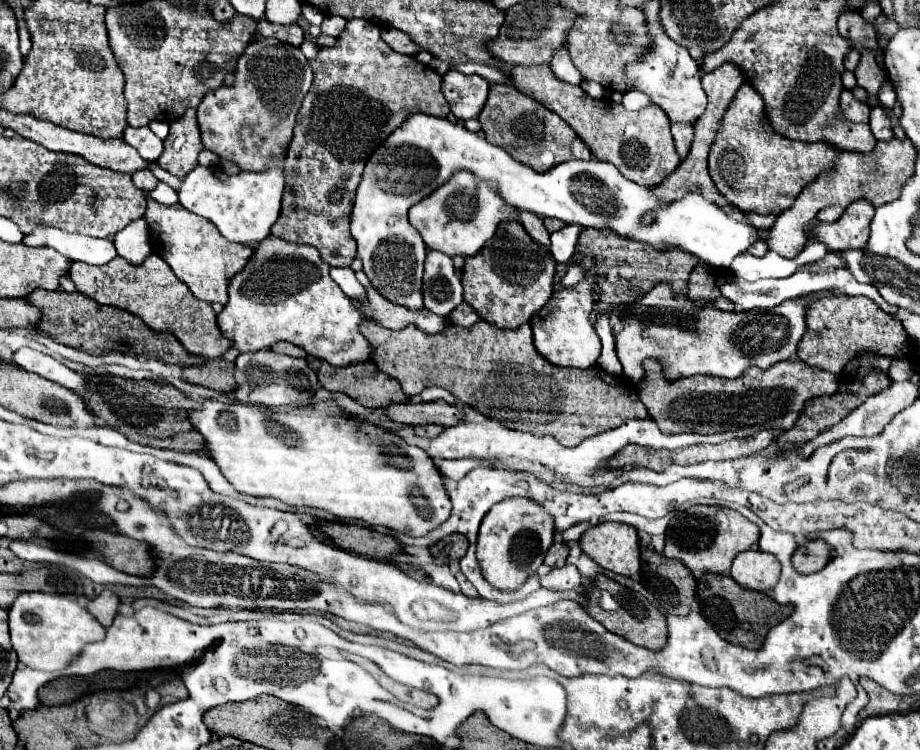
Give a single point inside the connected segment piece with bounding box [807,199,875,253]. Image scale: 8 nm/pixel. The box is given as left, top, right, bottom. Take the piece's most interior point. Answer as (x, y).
(851, 231)

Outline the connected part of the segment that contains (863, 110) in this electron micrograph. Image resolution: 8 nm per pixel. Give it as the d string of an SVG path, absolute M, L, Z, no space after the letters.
M847 89L841 93L841 109L843 109L843 115L849 121L855 121L855 123L867 123L869 121L871 107L863 101L857 101L853 97L853 93L847 91Z

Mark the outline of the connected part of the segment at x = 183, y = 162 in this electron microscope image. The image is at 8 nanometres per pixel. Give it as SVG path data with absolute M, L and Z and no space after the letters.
M187 109L183 117L171 123L171 131L165 139L165 149L157 159L157 165L171 175L185 177L185 173L197 165L197 155L201 149L203 145L199 139L197 113L195 109Z

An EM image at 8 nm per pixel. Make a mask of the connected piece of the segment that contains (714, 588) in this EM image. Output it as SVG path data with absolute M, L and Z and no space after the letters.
M703 573L697 579L697 601L703 617L725 641L743 645L747 649L759 649L763 645L767 631L789 615L783 605L775 603L765 593L751 591L747 587L741 587L727 575L715 575L715 573Z

